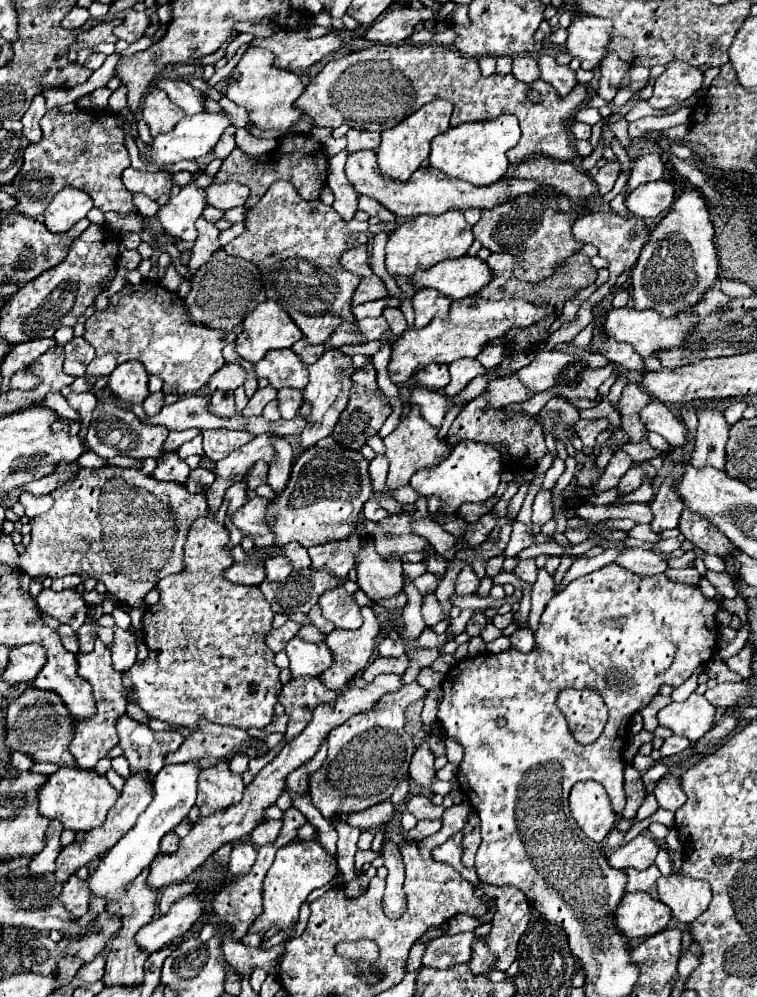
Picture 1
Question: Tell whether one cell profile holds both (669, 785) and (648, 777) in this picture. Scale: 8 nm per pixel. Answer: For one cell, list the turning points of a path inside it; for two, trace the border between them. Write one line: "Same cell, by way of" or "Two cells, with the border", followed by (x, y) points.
Two cells, with the border (655, 785), (668, 771)

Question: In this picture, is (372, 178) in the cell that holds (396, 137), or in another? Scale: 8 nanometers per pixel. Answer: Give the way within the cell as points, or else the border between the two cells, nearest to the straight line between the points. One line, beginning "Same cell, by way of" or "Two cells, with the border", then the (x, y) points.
Two cells, with the border (376, 151), (381, 172), (395, 180), (407, 181), (411, 174), (421, 167)

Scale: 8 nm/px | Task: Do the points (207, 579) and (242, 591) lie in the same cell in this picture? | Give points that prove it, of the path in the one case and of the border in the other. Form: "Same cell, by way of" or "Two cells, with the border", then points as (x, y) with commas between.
Same cell, by way of (209, 591)

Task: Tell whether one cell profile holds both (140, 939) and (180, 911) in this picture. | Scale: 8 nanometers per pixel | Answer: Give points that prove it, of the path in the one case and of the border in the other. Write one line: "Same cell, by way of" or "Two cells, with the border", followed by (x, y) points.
Same cell, by way of (163, 921)

